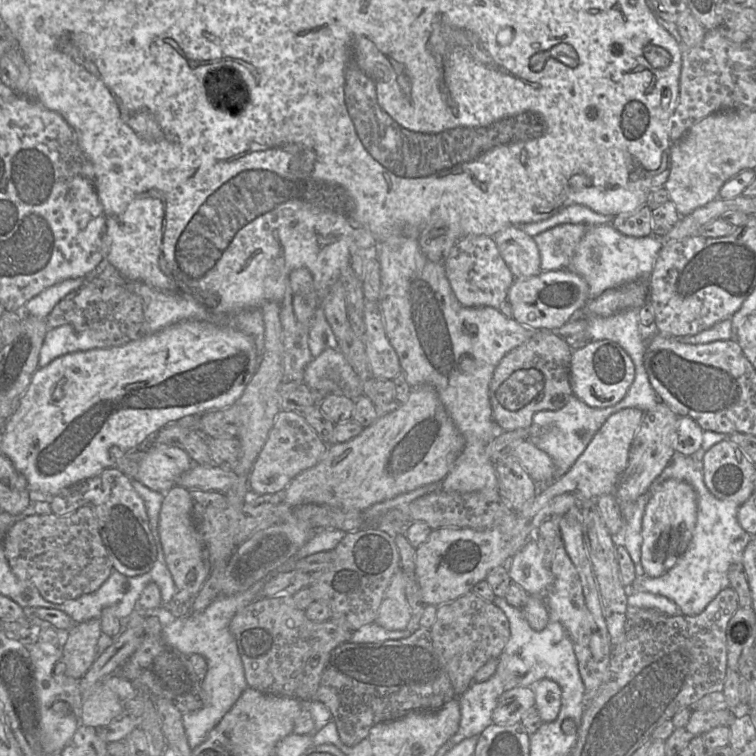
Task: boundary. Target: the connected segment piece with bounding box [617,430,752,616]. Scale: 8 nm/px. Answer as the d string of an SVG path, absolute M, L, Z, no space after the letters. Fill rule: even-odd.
M705 430L703 431L703 439L700 448L692 455L684 455L682 453L675 453L670 463L663 469L654 481L651 483L645 493L640 495L634 502L634 511L628 521L625 521L622 530L622 535L617 539L622 543L627 552L629 553L634 566L636 578L630 586L625 587L626 596L627 591L636 592L649 592L652 594L658 594L667 597L674 601L680 608L683 615L694 616L702 613L708 604L718 595L720 591L730 586L728 572L730 567L736 563L742 563L742 557L744 550L752 538L748 532L746 532L738 522L737 510L740 504L733 501L723 500L712 494L704 483L704 476L702 472L702 458L705 452L714 444L727 439L727 435L719 432ZM667 479L678 479L689 483L696 492L697 496L697 517L696 524L692 534L692 538L677 563L659 577L648 577L644 573L644 569L641 564L641 544L642 544L642 519L645 510L645 506L655 492L658 486Z

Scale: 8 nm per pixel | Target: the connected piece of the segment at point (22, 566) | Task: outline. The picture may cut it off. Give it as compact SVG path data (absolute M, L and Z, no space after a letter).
M89 505L65 516L53 512L23 516L6 532L3 546L13 573L20 580L32 582L45 600L56 604L96 591L113 570L95 512Z

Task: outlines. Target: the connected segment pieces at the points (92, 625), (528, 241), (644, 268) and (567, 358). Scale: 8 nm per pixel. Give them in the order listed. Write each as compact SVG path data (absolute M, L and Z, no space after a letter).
M99 618L75 623L68 632L61 660L56 663L54 672L80 680L109 645L111 638L102 632Z
M508 226L493 238L514 279L531 277L541 271L538 246L534 238L520 227Z
M611 224L587 225L588 228L578 243L570 266L571 269L582 276L589 287L589 300L601 295L605 290L616 288L639 279L648 280L655 264L658 252L663 246L661 237L650 235L646 237L626 236L617 231Z
M536 330L523 344L510 350L496 366L490 383L490 402L493 419L499 430L529 428L533 415L542 410L559 410L572 396L570 364L573 350L556 331Z

